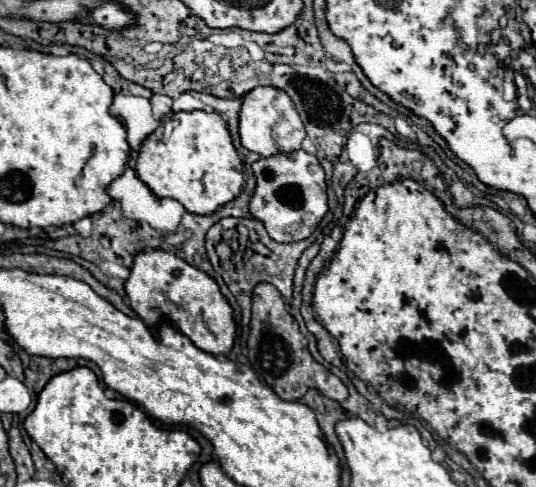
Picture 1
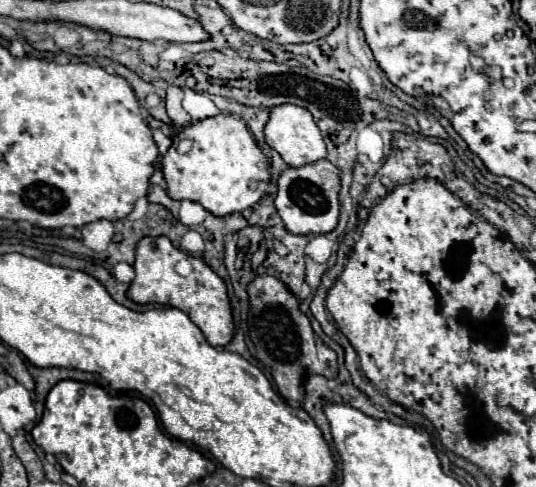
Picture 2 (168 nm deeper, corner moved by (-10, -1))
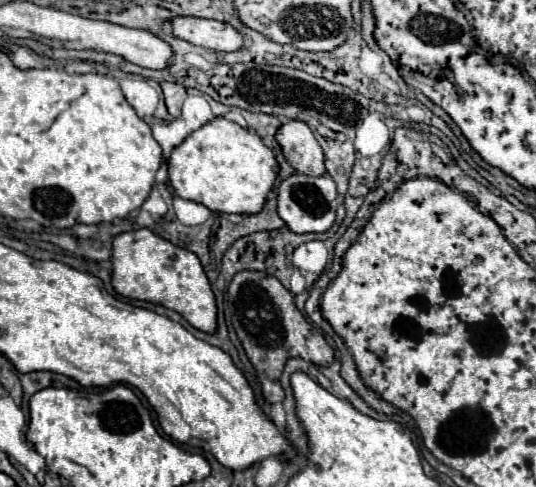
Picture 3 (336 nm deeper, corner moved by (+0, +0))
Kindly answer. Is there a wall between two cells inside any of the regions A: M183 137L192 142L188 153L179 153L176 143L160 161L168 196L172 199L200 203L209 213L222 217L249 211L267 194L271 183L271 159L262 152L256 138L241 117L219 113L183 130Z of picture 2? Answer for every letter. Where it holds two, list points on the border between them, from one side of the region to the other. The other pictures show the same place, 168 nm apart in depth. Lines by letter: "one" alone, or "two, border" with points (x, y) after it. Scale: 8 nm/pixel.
A: one

